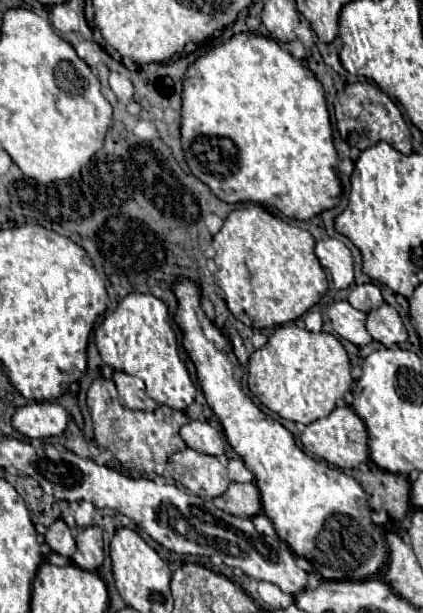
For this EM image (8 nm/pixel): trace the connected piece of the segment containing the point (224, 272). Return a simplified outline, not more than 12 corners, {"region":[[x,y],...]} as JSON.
{"region":[[261,205],[213,235],[239,321],[299,319],[327,291],[313,235]]}

